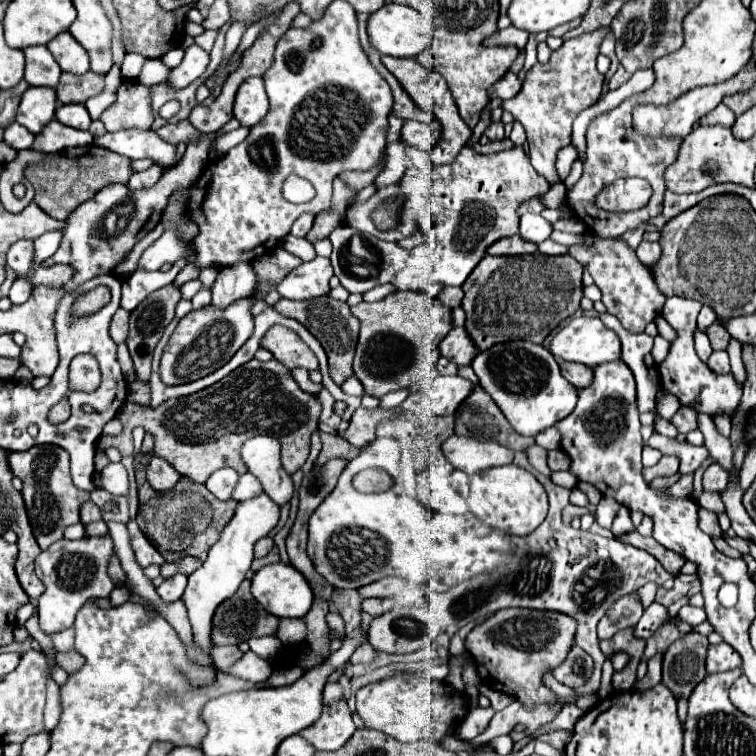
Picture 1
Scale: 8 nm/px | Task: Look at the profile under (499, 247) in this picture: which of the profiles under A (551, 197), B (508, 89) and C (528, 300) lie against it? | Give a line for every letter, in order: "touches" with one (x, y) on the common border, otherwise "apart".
A: apart
B: apart
C: touches (511, 254)

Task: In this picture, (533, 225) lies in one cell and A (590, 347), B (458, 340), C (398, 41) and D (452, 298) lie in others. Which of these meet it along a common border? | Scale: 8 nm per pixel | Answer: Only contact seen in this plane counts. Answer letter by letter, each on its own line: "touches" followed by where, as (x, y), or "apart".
A: apart
B: apart
C: apart
D: apart

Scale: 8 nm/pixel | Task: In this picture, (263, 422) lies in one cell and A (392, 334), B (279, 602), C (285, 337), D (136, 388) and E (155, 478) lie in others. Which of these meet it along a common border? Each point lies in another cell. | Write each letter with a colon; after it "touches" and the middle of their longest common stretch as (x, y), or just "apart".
A: apart
B: apart
C: touches (283, 364)
D: touches (137, 403)
E: touches (169, 463)

